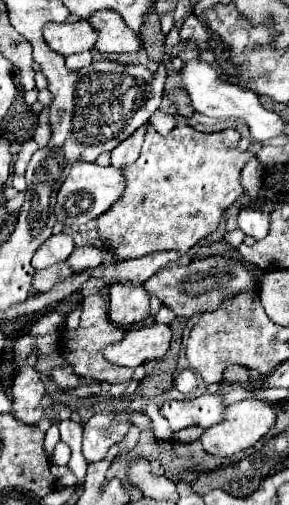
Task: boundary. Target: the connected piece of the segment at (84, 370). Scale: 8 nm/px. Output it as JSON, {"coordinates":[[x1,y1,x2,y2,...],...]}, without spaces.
{"coordinates":[[92,294,84,300,82,304,82,318,80,318,80,326,74,330,74,332,68,332,64,338,62,338,62,354,64,354,64,360,74,368,74,372,82,378,94,378,94,380,100,380,100,382,128,382,132,380,132,368,124,368,124,366,118,366,118,364,110,364,106,358,104,358,104,346,108,344,116,344,124,338,124,328,120,330,118,326,114,326,108,318,108,306,106,302,102,300,100,294]]}

